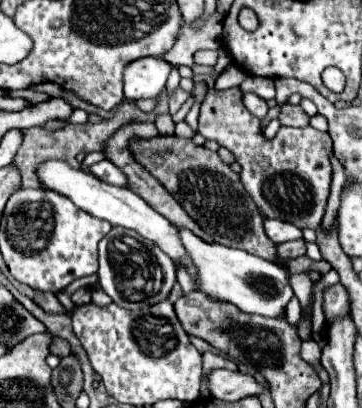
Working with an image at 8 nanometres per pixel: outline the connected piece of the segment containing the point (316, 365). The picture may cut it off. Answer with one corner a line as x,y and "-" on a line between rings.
312,337
302,341
300,354
301,358
316,370
323,384
329,382
329,375
320,362
321,348

